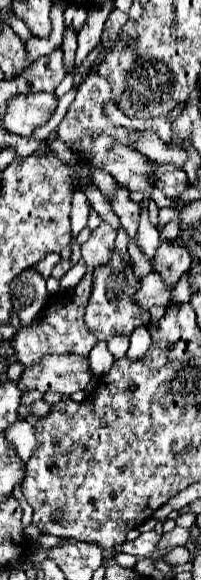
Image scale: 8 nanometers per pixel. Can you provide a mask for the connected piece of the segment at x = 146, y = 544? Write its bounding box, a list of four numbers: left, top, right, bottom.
[117,530,163,558]

